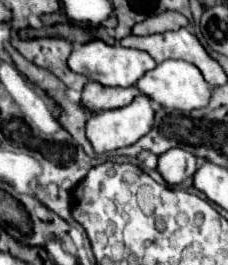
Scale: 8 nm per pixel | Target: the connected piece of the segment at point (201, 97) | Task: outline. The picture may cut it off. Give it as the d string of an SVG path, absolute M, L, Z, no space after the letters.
M184 60L160 62L154 70L146 72L142 80L138 80L136 88L142 94L146 94L152 102L158 102L164 108L174 108L174 110L182 110L182 112L206 106L210 100L210 94L212 94L212 86L202 78L200 70L194 64L188 64Z

